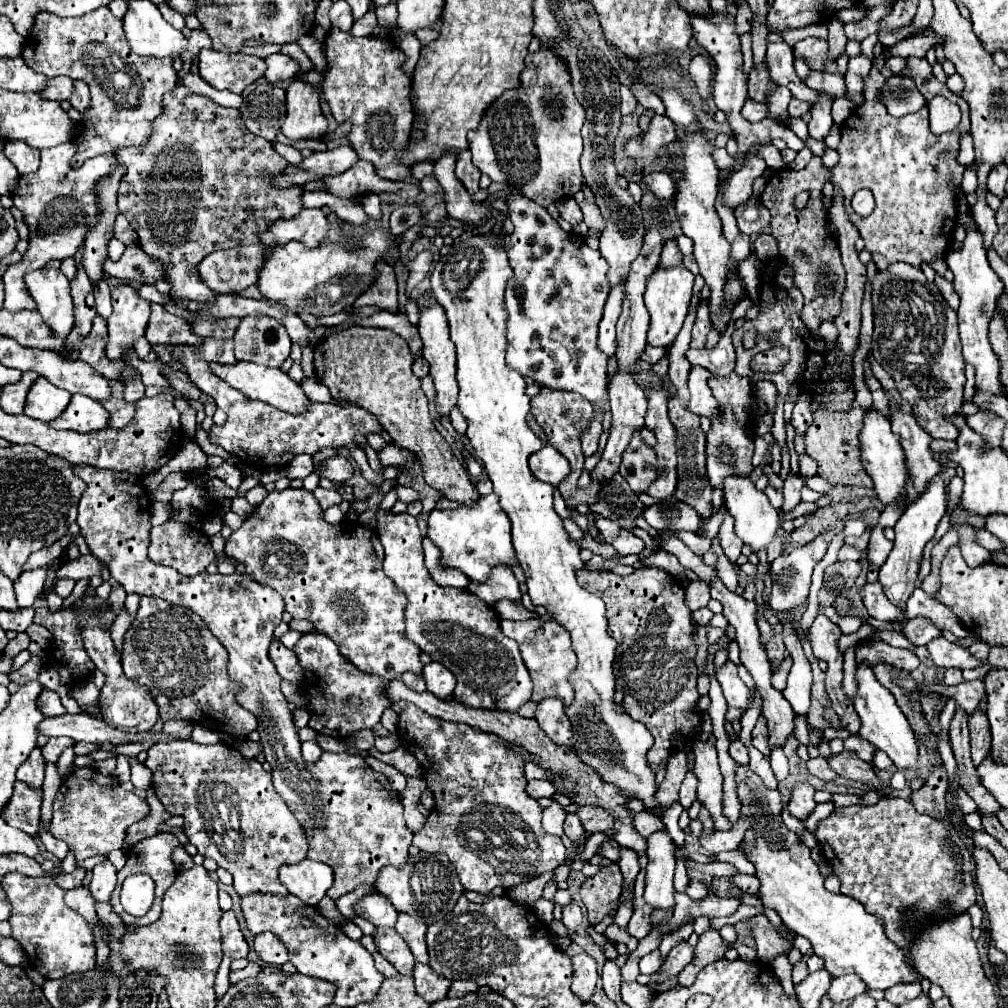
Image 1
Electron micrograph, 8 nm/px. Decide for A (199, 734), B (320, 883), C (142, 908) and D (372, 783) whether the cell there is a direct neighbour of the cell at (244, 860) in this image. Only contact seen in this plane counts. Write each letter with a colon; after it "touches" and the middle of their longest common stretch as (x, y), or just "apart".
A: touches (203, 744)
B: touches (279, 870)
C: apart
D: touches (291, 812)

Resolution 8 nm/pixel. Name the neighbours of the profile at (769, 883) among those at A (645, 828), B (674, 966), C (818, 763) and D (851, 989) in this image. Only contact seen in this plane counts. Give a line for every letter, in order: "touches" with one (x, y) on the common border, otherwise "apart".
A: apart
B: apart
C: apart
D: touches (857, 975)

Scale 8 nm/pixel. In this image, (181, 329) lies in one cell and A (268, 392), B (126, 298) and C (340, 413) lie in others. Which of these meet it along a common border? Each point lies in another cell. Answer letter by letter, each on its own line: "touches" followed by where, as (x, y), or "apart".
A: apart
B: touches (148, 319)
C: touches (188, 343)

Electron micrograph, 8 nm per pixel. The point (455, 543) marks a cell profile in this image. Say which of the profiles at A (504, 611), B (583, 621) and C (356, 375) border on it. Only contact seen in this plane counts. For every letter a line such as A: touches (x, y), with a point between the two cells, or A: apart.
A: apart
B: touches (509, 521)
C: touches (473, 504)

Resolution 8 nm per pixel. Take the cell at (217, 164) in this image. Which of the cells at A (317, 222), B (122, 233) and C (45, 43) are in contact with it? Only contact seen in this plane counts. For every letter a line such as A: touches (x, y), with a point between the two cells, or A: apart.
A: touches (272, 224)
B: touches (130, 225)
C: touches (151, 124)

